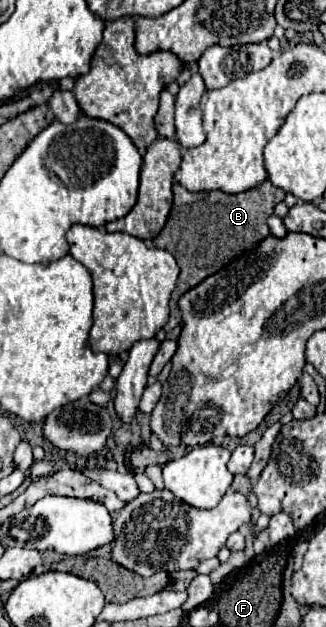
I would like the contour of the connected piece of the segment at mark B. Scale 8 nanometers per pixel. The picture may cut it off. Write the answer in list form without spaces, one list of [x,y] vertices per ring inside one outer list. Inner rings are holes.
[[[268,179],[262,185],[238,195],[230,195],[224,191],[192,193],[192,191],[186,191],[180,183],[174,183],[172,211],[168,215],[164,229],[154,239],[154,245],[170,251],[180,265],[178,285],[170,299],[170,321],[164,325],[166,333],[170,333],[182,321],[178,299],[186,291],[202,283],[206,277],[218,273],[224,265],[228,265],[242,253],[250,251],[264,237],[270,235],[270,227],[266,219],[274,213],[274,207],[280,201],[284,201],[284,197],[286,193],[282,189],[276,189]],[[214,201],[220,201],[220,203],[214,203]],[[168,235],[170,235],[170,243],[168,243]]]

